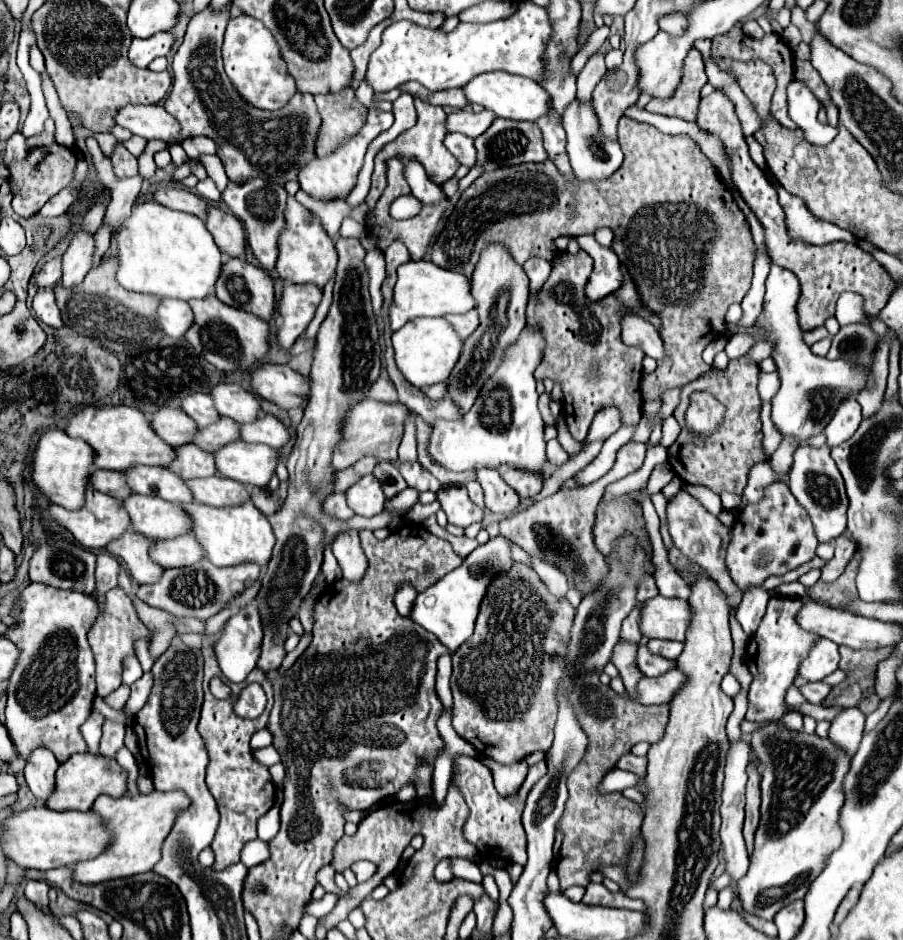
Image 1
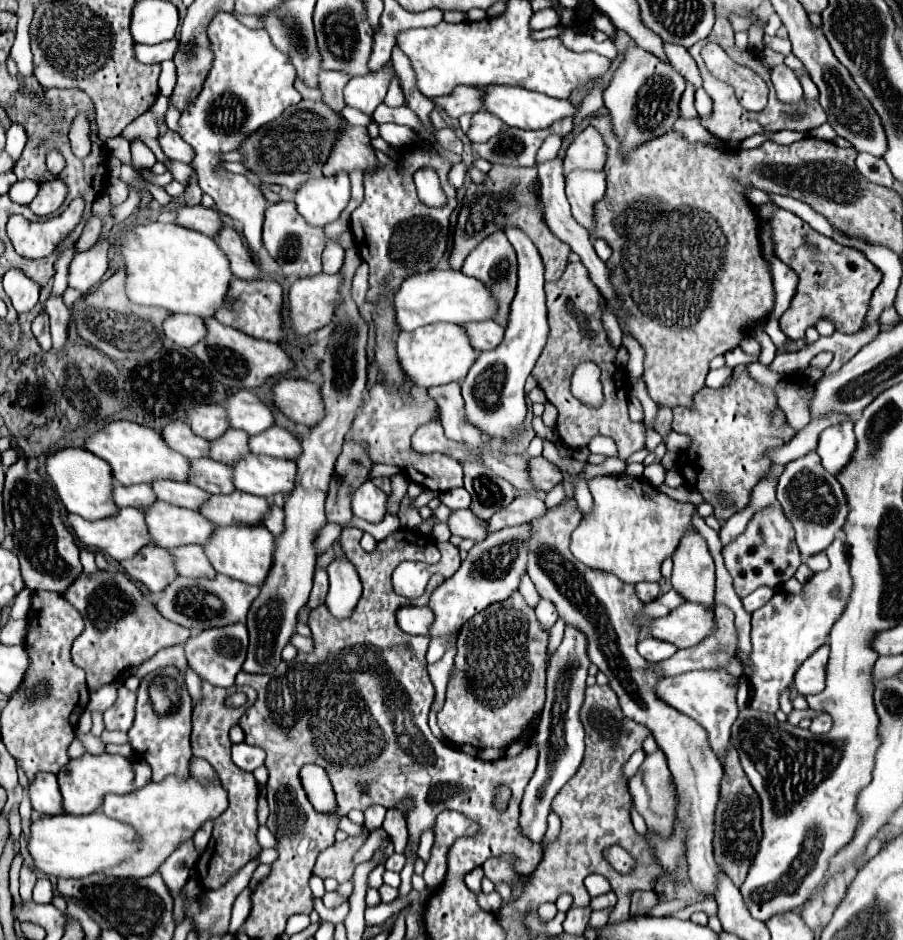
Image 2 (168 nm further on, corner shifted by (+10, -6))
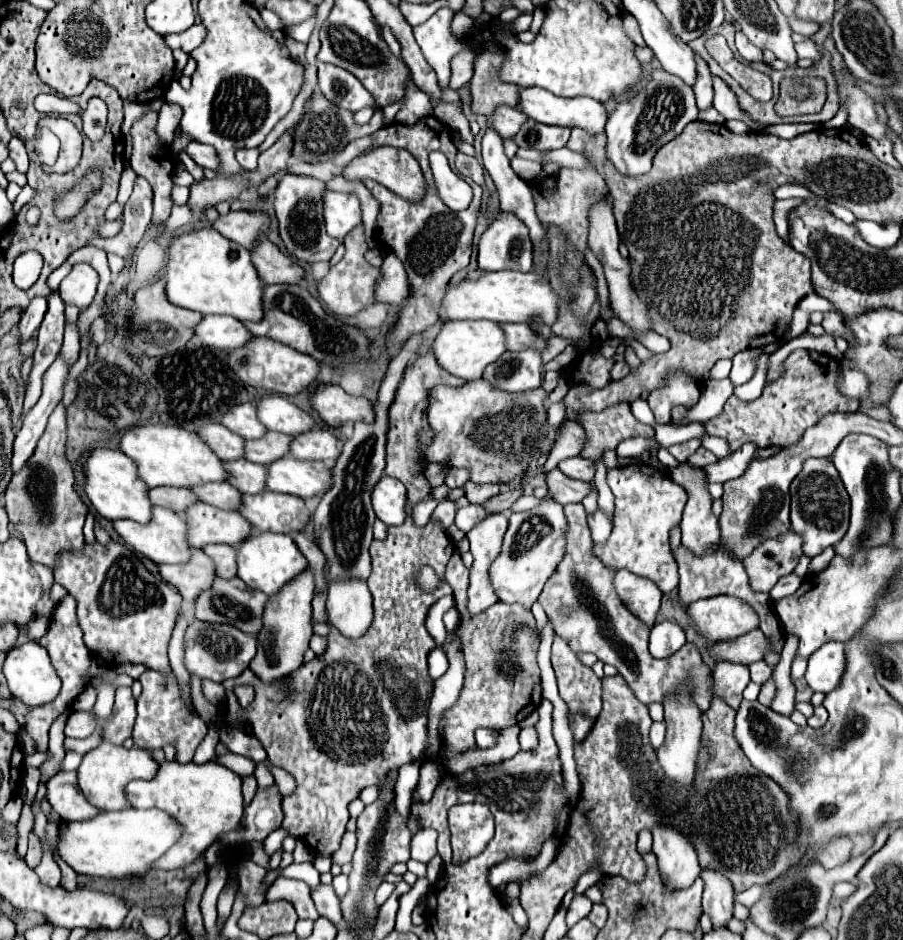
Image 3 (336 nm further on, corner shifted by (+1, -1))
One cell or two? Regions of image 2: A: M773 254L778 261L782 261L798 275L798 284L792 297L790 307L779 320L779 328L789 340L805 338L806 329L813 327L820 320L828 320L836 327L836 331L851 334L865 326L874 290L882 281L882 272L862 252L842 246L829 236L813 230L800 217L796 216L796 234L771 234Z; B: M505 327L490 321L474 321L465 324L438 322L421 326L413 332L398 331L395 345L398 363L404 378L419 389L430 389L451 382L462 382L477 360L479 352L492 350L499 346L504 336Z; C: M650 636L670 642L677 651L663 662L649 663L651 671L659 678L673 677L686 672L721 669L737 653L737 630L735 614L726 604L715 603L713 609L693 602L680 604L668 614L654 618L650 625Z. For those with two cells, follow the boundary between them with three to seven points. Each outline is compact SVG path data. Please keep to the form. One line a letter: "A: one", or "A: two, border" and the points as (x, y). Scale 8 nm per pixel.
A: one
B: two, border (461, 325), (469, 343), (478, 353)
C: two, border (713, 609), (714, 621), (709, 634), (689, 648), (677, 649)

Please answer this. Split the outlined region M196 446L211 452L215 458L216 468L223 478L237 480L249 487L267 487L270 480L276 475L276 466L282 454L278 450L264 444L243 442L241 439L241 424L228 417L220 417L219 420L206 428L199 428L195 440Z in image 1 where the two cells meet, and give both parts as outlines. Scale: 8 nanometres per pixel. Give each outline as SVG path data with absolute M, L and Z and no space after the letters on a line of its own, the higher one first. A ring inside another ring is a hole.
M220 417L216 423L203 429L199 428L193 443L206 452L213 453L237 440L241 440L241 424L228 417Z
M237 440L213 452L216 468L223 478L237 480L249 487L267 487L276 475L282 454L264 444Z

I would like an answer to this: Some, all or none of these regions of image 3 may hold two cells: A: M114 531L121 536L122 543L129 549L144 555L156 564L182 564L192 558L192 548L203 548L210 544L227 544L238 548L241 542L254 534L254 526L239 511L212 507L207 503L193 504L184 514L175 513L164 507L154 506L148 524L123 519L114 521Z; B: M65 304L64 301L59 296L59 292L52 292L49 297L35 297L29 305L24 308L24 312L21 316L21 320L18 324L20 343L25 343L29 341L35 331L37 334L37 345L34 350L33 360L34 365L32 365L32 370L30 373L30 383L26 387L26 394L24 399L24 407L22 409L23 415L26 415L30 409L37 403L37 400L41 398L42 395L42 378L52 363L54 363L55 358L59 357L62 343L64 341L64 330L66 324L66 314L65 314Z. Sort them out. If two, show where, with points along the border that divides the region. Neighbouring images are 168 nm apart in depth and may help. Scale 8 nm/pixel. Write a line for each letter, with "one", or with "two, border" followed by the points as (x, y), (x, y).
A: two, border (182, 514), (187, 524), (186, 538), (191, 548)
B: two, border (46, 298), (47, 308), (38, 330)

